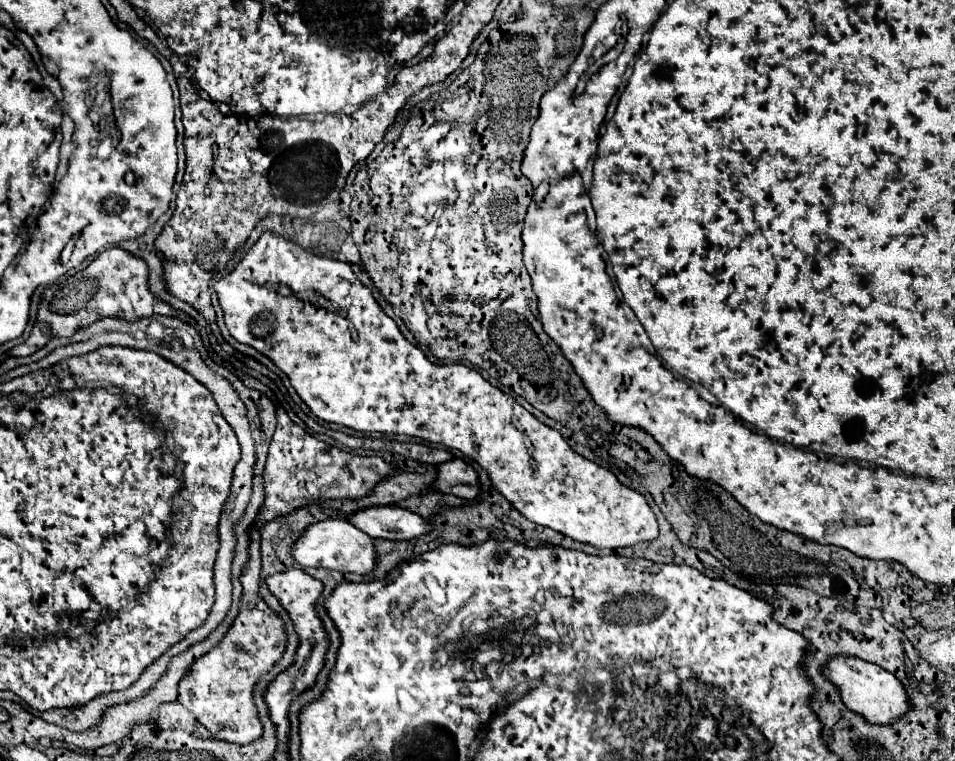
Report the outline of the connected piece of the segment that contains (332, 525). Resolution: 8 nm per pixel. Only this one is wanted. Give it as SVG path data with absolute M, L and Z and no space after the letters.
M328 519L310 525L306 533L296 541L292 557L300 567L324 567L340 573L368 575L376 567L374 539L364 531L360 531L358 527L350 525L350 521L342 521L342 519Z

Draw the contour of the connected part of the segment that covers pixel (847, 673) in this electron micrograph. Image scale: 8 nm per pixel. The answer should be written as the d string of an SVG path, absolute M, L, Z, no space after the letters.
M834 655L824 665L824 673L828 675L828 681L838 689L842 701L856 713L864 715L870 723L888 725L900 715L904 715L908 705L908 695L904 693L902 683L882 667L868 663L864 659L856 659L854 655Z

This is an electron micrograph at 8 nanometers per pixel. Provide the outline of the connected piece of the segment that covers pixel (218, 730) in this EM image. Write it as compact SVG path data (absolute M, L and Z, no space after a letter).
M258 531L258 535L252 539L252 545L250 545L250 559L248 559L246 567L242 569L242 577L240 577L244 593L242 593L240 613L236 617L236 621L232 623L232 627L226 633L226 637L222 639L222 643L216 645L204 657L200 657L192 665L192 671L180 681L180 687L178 687L182 705L194 713L194 717L212 733L212 737L216 737L220 741L240 743L240 745L254 743L262 735L262 723L258 719L258 711L256 711L256 703L254 703L254 689L256 689L258 679L262 675L266 675L282 659L286 643L288 643L288 635L286 635L282 617L276 611L272 611L258 593L258 587L262 581L260 567L262 567L262 557L260 557L260 531Z

